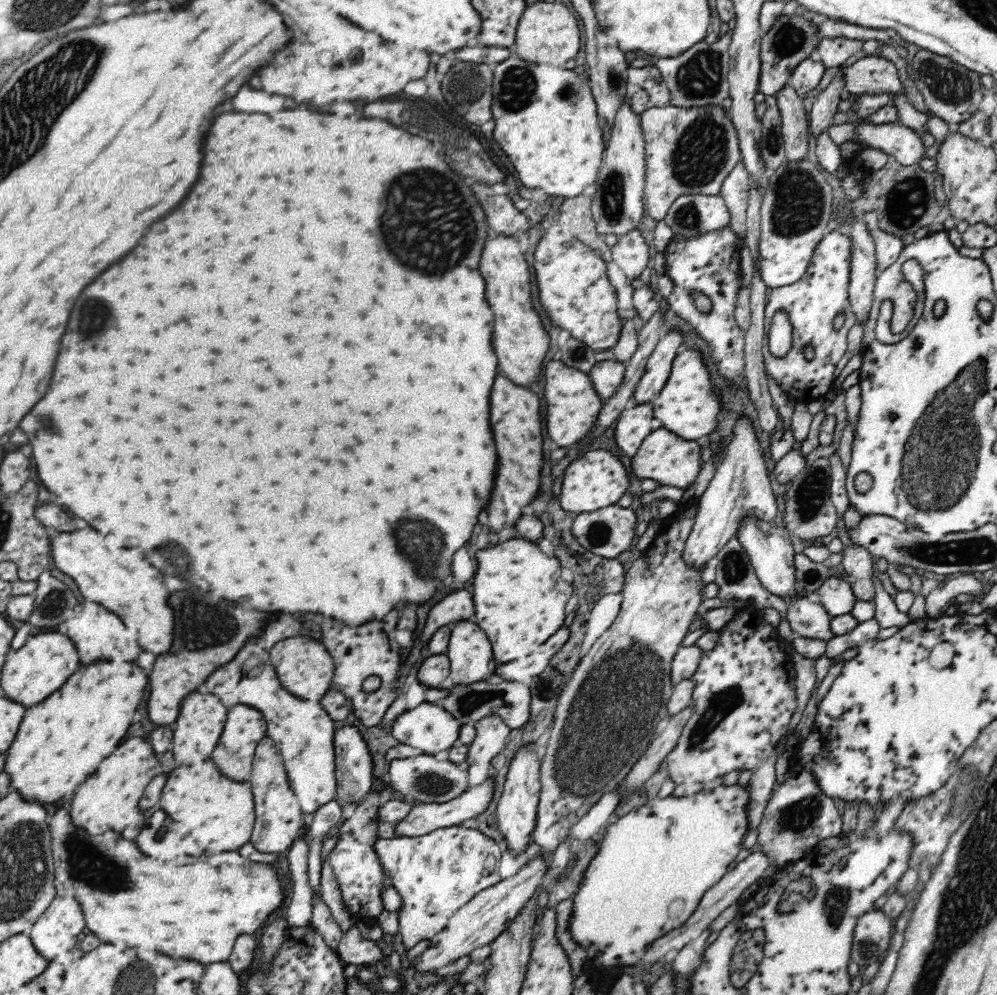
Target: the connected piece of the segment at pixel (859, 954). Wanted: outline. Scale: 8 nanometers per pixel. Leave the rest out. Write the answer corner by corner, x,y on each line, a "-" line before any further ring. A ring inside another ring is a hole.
872,908
858,917
851,948
850,962
853,969
881,962
889,949
892,933
892,918
882,909

